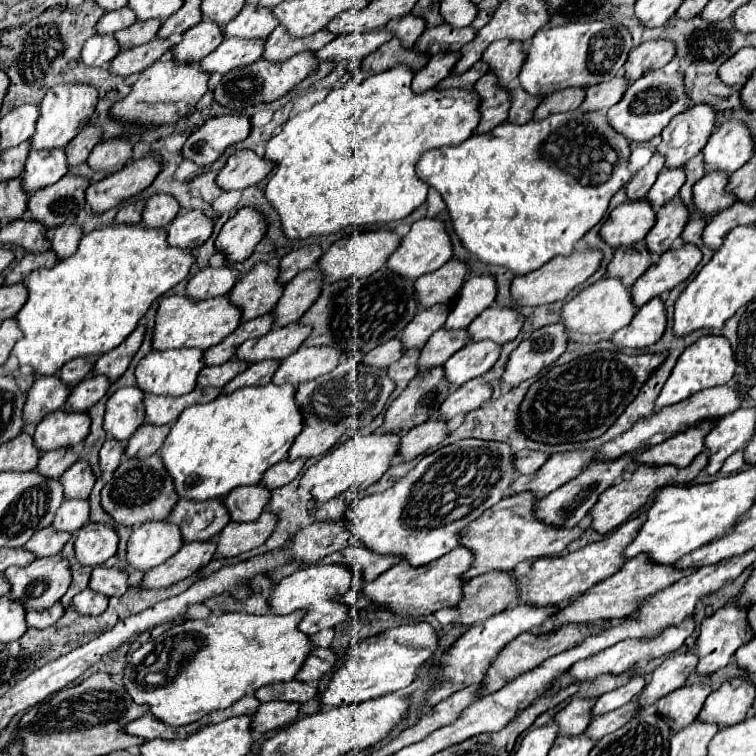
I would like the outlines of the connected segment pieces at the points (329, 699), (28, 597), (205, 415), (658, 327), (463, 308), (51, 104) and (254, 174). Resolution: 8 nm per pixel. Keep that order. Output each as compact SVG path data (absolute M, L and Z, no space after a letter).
M427 621L401 625L359 641L347 653L343 665L335 669L335 675L329 681L327 691L321 695L323 705L331 707L331 705L345 705L345 703L347 705L361 703L409 687L415 679L415 673L421 669L421 665L435 655L437 645L439 645L437 631Z
M59 555L33 561L27 567L9 567L3 575L11 583L9 597L19 601L25 611L55 605L71 583L69 563Z
M265 385L245 387L231 395L219 395L215 401L185 409L171 425L171 431L159 449L159 457L173 477L173 485L179 497L193 501L207 501L225 497L231 489L243 485L257 485L263 473L287 457L293 439L301 433L301 413L295 405L295 387L291 385Z
M651 299L643 305L629 325L611 337L611 341L623 349L645 349L657 343L665 331L665 307L661 299Z
M489 275L469 277L461 287L443 329L467 329L469 323L493 301L495 301L495 279Z
M57 85L47 91L39 105L39 119L35 135L31 137L31 147L37 151L61 149L65 147L89 121L97 105L97 91L91 85Z
M237 151L229 157L225 167L217 175L217 185L221 189L247 189L257 185L273 171L273 165L253 151Z

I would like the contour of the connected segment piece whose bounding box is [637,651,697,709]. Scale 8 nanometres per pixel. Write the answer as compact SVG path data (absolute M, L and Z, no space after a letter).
M689 651L683 655L671 655L669 659L665 659L663 665L653 671L651 681L645 685L643 693L637 697L639 709L653 705L657 699L683 687L689 673L695 671L695 665L697 665L697 657Z

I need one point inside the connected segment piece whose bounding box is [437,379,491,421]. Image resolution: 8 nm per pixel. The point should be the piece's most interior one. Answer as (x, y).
(470, 396)

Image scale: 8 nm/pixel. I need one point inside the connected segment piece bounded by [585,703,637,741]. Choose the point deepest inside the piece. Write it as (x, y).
(600, 726)

